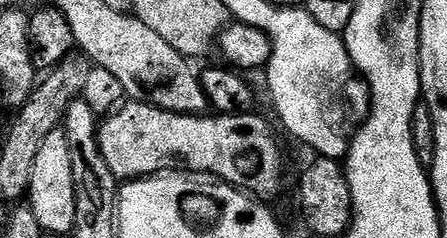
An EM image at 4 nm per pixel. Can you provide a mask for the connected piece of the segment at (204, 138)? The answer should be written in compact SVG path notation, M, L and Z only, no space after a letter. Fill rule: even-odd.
M128 100L100 124L99 150L101 155L105 155L105 163L109 163L109 171L113 171L115 178L123 183L140 177L186 171L191 175L218 179L225 185L234 185L236 189L242 189L244 193L264 203L271 203L283 189L283 153L279 150L279 141L270 123L259 116L258 112L232 117L170 113L155 105L147 105L144 101Z

